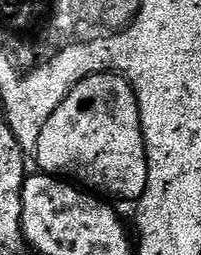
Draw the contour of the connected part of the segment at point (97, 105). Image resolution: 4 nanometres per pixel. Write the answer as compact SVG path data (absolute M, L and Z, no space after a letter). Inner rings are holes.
M109 71L106 73L95 73L86 79L82 79L82 83L78 83L78 87L74 87L74 91L70 91L70 95L66 95L66 99L62 99L62 103L52 112L50 119L44 124L42 135L38 139L38 147L34 154L34 160L40 164L37 166L43 172L53 177L71 179L73 182L79 183L81 186L87 187L89 190L103 195L105 198L113 199L112 197L117 197L120 201L139 202L140 196L146 191L146 183L148 182L148 148L144 142L144 124L140 122L140 104L127 77L121 75L119 72Z

